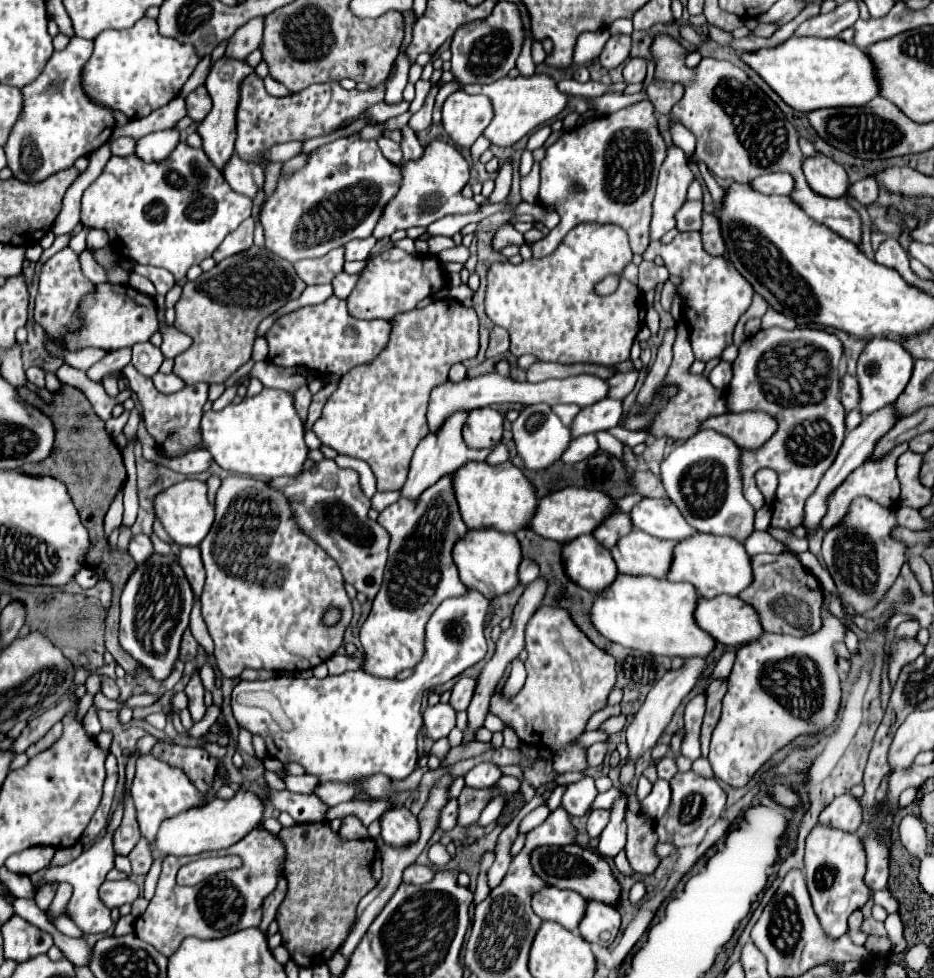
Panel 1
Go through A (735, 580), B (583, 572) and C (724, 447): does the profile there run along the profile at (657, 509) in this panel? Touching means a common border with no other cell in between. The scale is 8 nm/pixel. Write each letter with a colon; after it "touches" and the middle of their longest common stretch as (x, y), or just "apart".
A: touches (689, 536)
B: apart
C: touches (682, 514)

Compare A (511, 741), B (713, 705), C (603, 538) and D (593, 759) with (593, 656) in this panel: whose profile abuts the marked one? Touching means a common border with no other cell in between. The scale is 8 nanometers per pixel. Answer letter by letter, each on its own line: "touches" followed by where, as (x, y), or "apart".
A: touches (514, 731)
B: apart
C: apart
D: touches (585, 758)

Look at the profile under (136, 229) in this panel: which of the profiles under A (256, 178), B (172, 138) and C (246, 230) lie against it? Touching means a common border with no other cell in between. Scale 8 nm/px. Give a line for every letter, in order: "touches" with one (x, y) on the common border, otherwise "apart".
A: touches (233, 189)
B: touches (156, 161)
C: touches (229, 233)

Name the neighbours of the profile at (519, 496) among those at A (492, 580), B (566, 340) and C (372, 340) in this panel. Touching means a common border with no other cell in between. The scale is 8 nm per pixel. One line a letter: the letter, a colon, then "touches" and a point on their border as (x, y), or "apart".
A: touches (492, 529)
B: apart
C: apart

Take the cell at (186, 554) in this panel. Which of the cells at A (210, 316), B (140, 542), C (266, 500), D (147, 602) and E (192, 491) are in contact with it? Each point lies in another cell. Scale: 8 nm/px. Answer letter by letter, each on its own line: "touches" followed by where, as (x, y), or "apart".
A: apart
B: apart
C: touches (203, 568)
D: touches (186, 578)
E: touches (188, 545)

